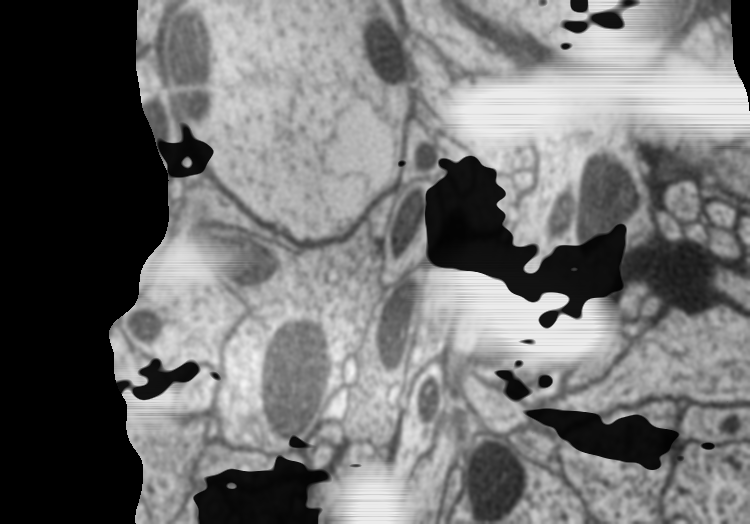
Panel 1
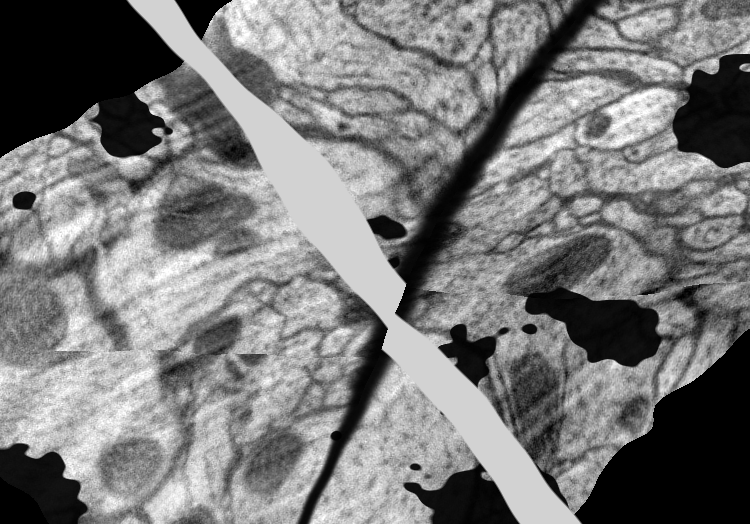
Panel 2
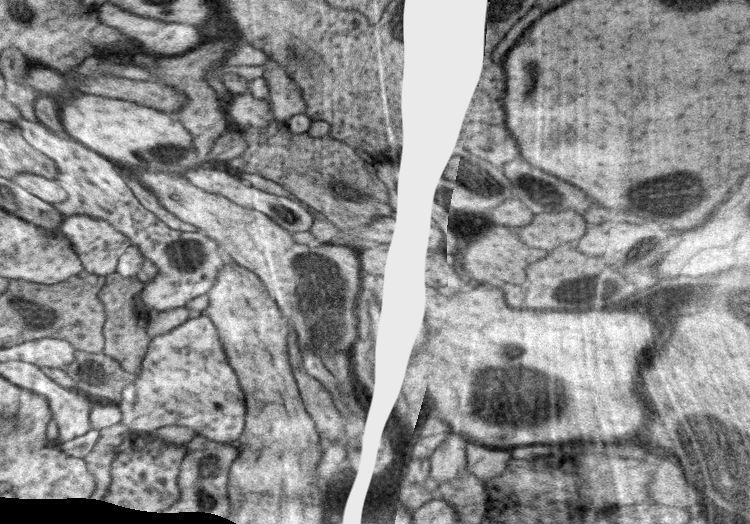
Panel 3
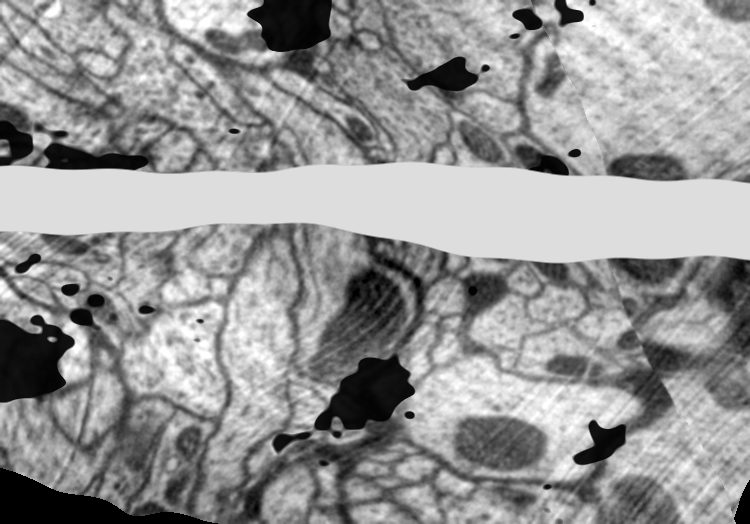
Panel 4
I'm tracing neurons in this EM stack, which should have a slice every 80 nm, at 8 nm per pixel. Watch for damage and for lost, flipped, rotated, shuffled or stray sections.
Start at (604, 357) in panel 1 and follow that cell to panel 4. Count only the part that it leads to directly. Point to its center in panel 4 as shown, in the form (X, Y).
(307, 416)

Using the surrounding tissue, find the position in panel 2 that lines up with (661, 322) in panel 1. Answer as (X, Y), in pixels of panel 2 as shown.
(303, 78)

